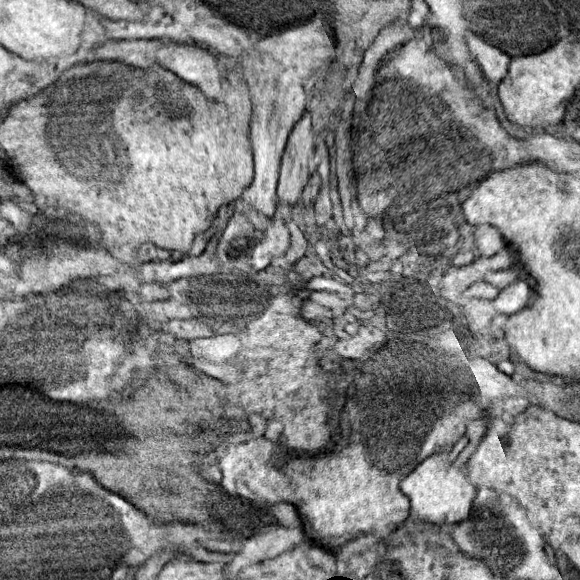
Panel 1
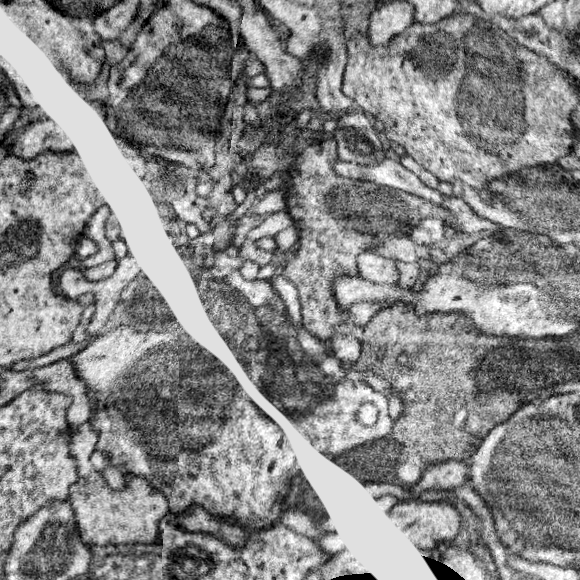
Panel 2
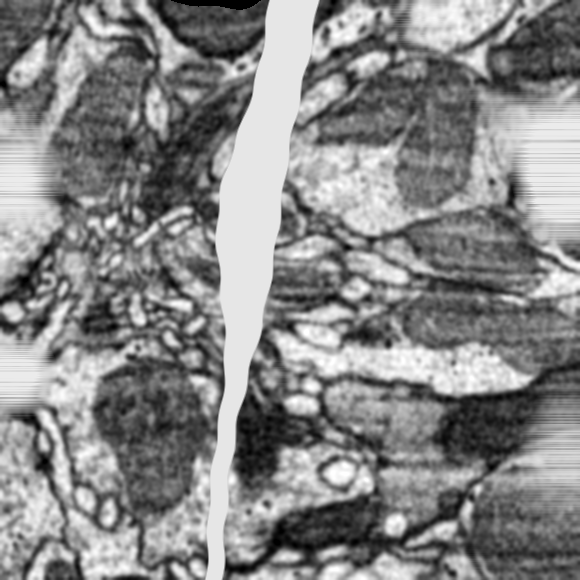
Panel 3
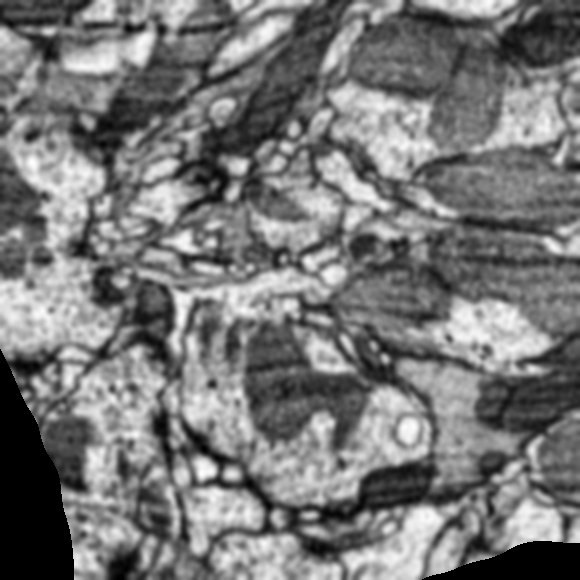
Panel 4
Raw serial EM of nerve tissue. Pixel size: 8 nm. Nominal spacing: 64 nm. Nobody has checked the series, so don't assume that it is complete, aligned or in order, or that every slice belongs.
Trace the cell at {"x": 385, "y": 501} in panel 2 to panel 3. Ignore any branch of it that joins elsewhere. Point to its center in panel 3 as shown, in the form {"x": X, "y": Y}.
{"x": 332, "y": 571}

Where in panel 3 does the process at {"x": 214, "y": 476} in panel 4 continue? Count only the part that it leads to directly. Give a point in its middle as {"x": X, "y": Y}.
{"x": 86, "y": 500}

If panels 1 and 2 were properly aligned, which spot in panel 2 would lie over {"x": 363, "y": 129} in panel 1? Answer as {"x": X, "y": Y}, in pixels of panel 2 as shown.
{"x": 216, "y": 101}

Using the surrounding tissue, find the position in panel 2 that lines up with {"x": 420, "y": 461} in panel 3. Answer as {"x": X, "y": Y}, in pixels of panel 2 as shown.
{"x": 441, "y": 403}

